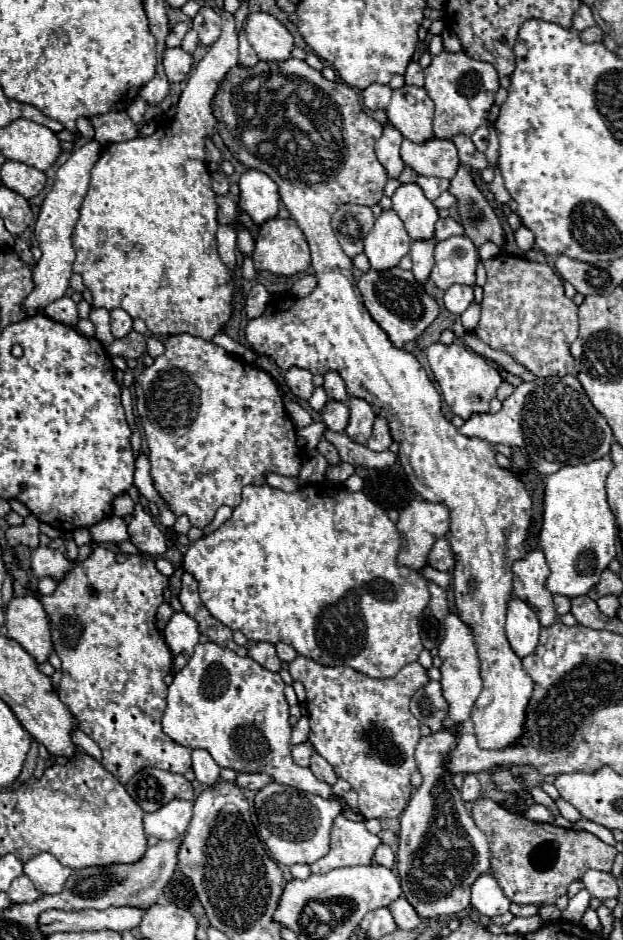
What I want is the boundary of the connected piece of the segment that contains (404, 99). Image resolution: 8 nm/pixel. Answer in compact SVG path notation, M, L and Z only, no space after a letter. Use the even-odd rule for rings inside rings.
M403 86L393 90L391 102L387 106L389 122L411 142L423 144L433 140L433 100L427 96L423 88Z

